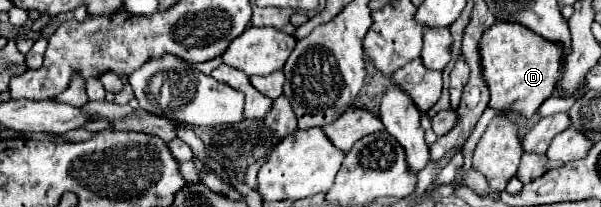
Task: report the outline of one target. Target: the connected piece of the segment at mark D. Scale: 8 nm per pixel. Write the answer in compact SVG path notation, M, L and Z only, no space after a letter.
M497 22L487 28L479 42L479 56L483 78L491 94L489 106L493 110L511 110L525 118L531 118L555 90L561 68L559 48L555 48L555 44L547 44L547 40L543 40L541 36L527 32L527 28L523 28L521 24Z

